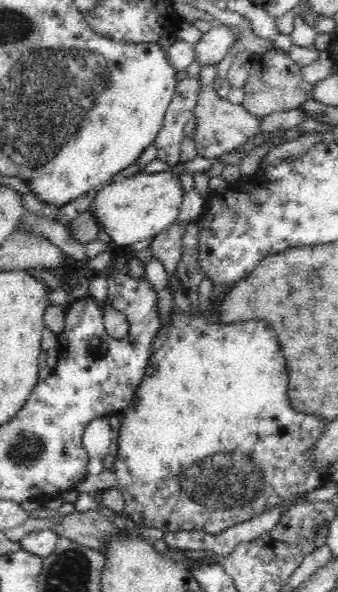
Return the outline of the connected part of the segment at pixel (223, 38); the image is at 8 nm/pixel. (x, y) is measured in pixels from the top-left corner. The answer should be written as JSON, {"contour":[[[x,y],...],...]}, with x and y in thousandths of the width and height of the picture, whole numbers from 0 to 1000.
{"contour":[[[633,41],[574,78],[574,101],[580,101],[598,115],[648,111],[669,98],[669,93],[675,93],[689,69],[692,57],[686,57],[680,47],[666,41]]]}

